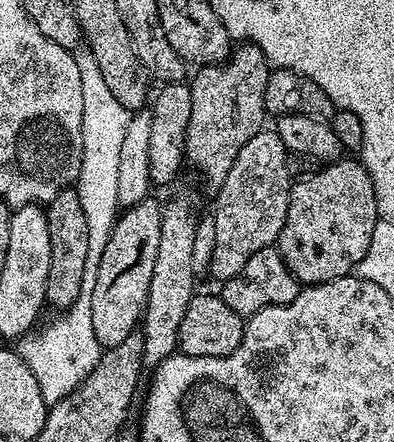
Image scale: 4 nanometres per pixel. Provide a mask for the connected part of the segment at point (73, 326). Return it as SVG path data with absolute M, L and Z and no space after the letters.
M94 58L77 59L77 70L81 70L81 170L77 181L77 191L81 208L85 212L89 224L88 257L85 258L84 276L81 282L81 293L70 309L59 314L52 324L38 329L39 336L28 334L18 341L17 351L33 370L33 378L37 378L37 386L41 386L41 398L50 406L61 402L69 394L73 394L85 382L85 378L97 366L101 349L93 334L93 314L91 313L91 291L97 278L99 263L103 257L105 246L111 240L111 231L120 211L117 198L118 168L121 155L121 141L125 138L125 130L129 127L132 113L128 112L113 93L97 66Z

